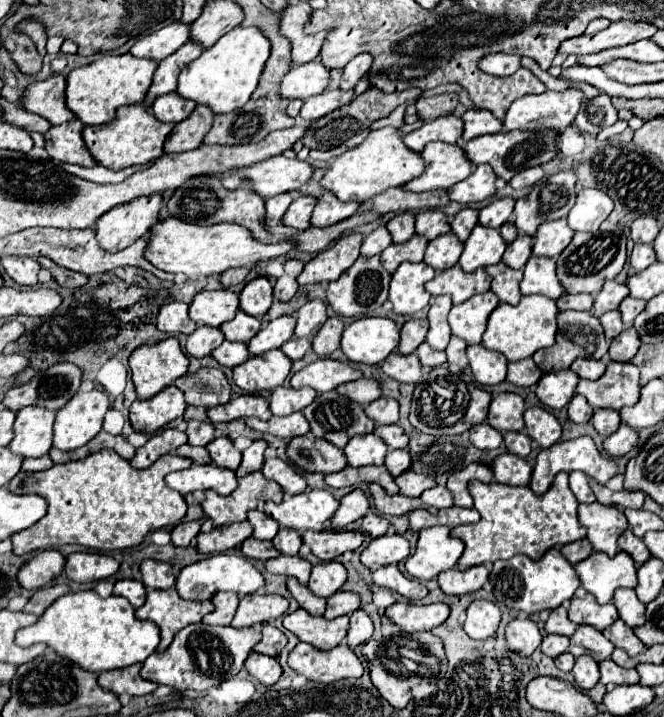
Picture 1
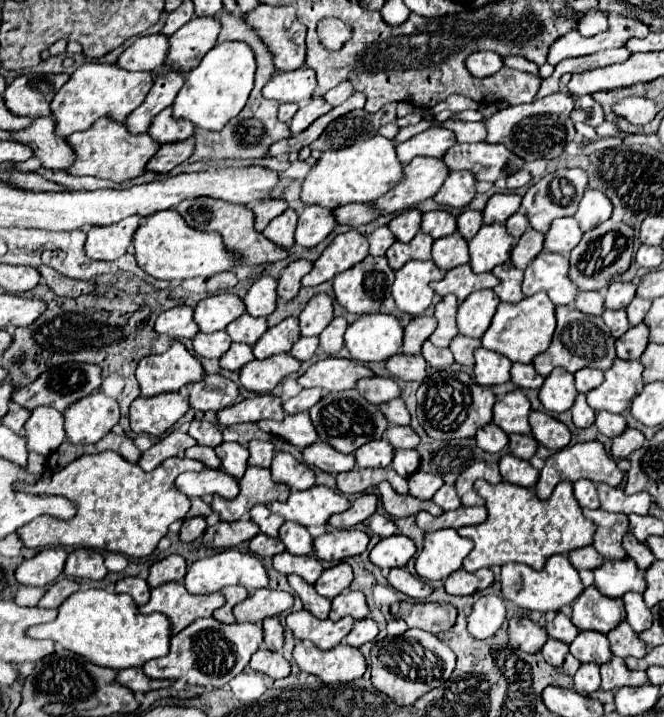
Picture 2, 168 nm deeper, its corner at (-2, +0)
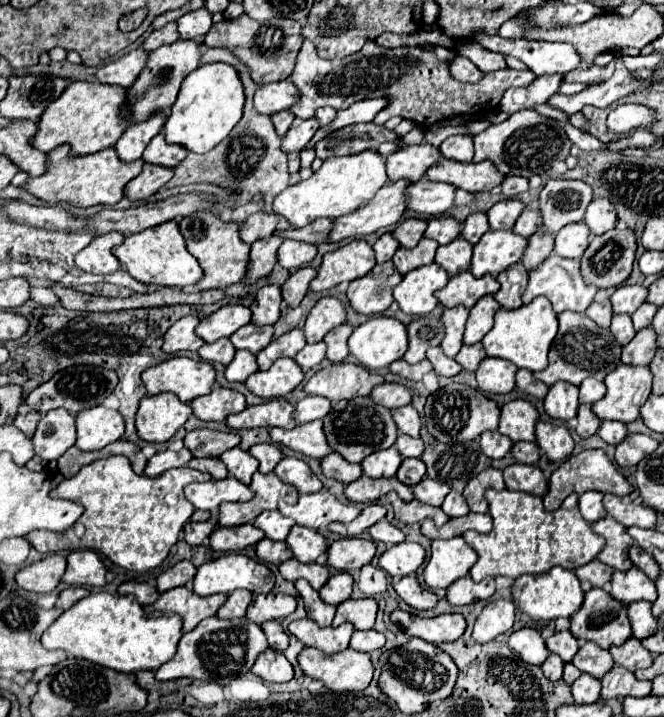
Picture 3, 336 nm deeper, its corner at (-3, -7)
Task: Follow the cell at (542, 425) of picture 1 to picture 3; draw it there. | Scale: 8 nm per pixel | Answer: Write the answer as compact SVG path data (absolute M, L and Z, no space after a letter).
M551 422L537 424L537 444L553 462L565 460L573 452L573 438L569 430L565 426L557 426Z

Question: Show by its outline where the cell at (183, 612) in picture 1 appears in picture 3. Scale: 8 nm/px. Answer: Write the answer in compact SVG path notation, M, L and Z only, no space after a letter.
M179 586L173 590L167 590L159 596L155 604L149 606L153 612L175 612L183 618L183 632L193 630L201 620L215 616L219 606L227 600L225 594L213 594L213 596L199 596L189 586Z

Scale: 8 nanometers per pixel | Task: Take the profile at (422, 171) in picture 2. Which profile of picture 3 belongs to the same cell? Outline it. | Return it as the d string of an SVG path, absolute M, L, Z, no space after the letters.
M407 180L385 184L371 202L361 206L359 210L345 214L333 222L331 234L327 242L341 242L345 238L367 236L385 226L393 226L401 220L405 212L405 188Z

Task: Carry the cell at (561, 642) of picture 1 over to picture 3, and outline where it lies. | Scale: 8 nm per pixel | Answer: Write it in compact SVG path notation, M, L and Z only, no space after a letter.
M549 654L549 658L541 664L545 678L551 680L551 682L557 682L557 680L561 678L561 674L563 674L563 666L565 666L565 662L563 662L557 654Z

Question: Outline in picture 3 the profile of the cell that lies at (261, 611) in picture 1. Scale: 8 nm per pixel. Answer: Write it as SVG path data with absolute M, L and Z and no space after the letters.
M271 592L271 594L259 594L255 596L253 604L247 610L247 618L253 620L255 624L263 624L267 620L277 620L285 618L291 612L295 612L297 600L293 596L281 594L281 592Z

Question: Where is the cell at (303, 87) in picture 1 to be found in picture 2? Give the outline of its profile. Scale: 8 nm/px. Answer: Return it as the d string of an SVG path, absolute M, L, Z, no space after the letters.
M294 69L280 71L264 85L262 95L268 99L276 99L280 103L306 103L312 99L312 91L316 87L314 69Z

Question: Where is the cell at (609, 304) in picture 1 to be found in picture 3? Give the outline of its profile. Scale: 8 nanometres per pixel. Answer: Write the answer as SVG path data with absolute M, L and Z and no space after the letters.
M623 284L611 296L615 314L633 314L645 300L647 300L647 288L639 286L639 284L635 284L635 286Z

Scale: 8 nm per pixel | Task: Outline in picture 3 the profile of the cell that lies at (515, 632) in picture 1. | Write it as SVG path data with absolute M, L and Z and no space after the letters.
M535 628L515 630L509 638L509 646L527 664L543 664L545 658L549 656L545 640L541 638L541 632Z

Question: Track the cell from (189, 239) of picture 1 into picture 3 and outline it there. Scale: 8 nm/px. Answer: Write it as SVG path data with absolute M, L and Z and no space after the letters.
M163 222L155 228L147 228L143 232L131 234L123 240L121 246L113 248L113 254L121 262L121 266L143 284L155 284L155 286L193 286L197 280L201 280L203 272L199 268L199 262L195 256L191 256L185 248L185 240L179 232L177 222Z

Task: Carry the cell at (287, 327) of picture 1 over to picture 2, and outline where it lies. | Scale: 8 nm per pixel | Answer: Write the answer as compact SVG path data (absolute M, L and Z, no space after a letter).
M286 317L278 325L270 327L256 343L254 343L254 357L266 359L270 355L288 353L290 347L300 339L300 327L296 317Z

